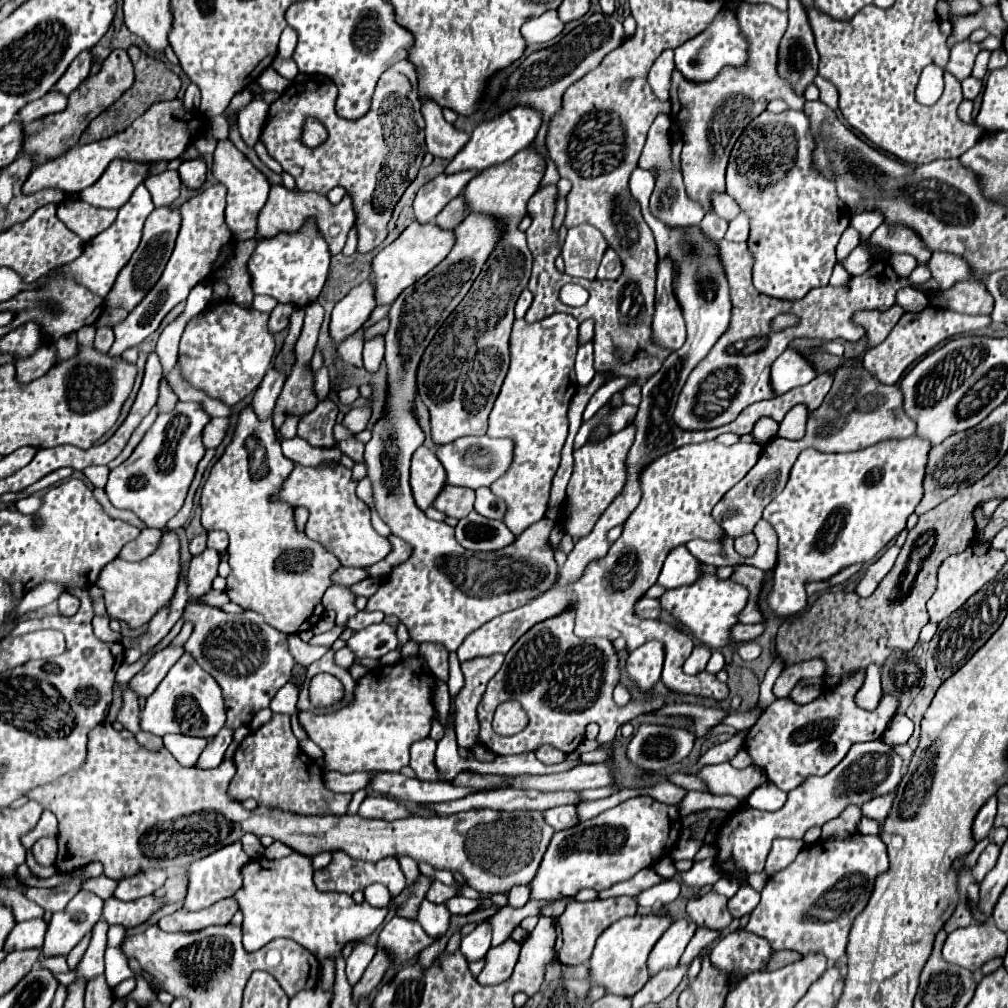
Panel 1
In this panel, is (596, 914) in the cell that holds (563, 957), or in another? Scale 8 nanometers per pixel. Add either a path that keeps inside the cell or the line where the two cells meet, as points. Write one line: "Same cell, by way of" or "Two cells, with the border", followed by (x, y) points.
Same cell, by way of (584, 935)

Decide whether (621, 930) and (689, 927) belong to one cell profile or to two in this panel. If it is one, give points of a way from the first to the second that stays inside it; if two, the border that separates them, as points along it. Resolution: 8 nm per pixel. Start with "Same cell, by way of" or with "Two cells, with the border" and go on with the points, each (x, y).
Two cells, with the border (649, 978), (647, 968), (648, 955), (673, 922)

